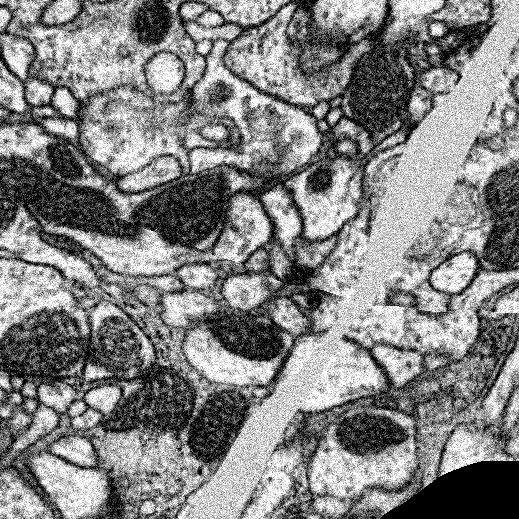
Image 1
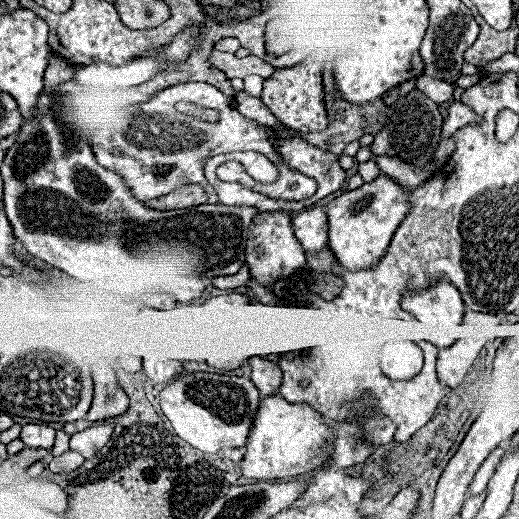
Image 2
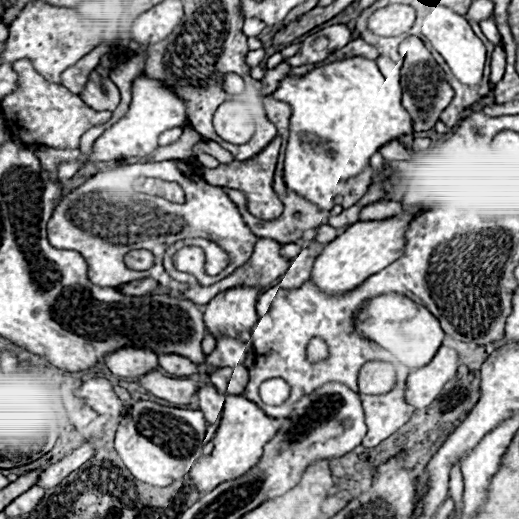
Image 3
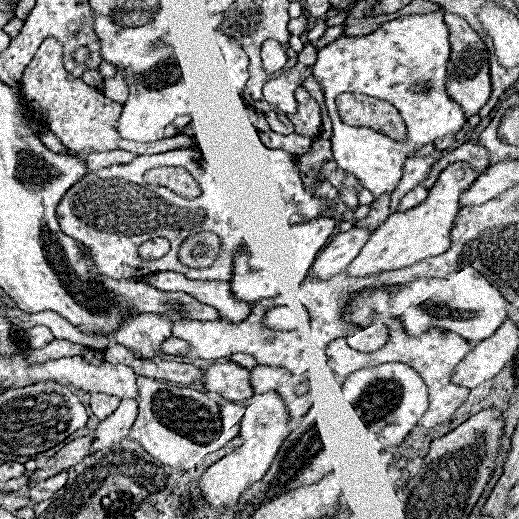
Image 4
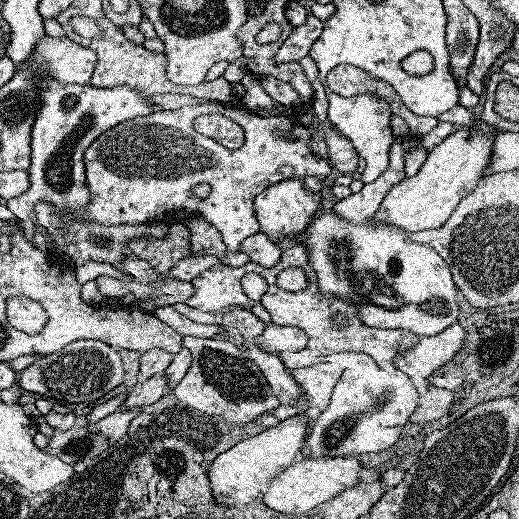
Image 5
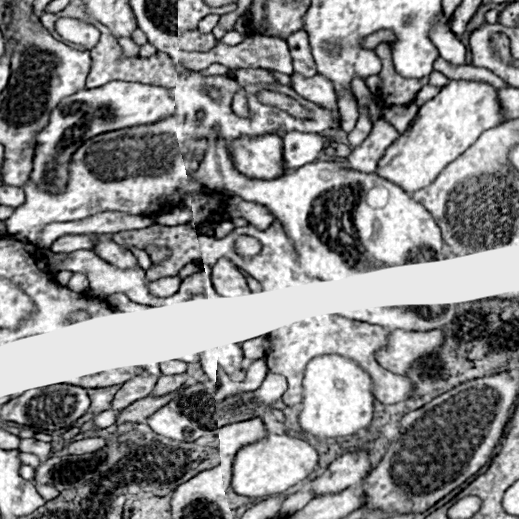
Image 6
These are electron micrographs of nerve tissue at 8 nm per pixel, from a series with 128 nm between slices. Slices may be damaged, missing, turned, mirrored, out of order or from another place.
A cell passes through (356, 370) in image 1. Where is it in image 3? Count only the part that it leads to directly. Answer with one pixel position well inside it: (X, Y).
(239, 444)

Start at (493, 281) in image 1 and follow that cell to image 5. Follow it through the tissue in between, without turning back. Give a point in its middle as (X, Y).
(416, 363)

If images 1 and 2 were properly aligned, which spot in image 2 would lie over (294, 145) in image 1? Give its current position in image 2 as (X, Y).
(325, 176)

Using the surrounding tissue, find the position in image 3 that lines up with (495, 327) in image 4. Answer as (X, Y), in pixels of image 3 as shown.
(426, 354)

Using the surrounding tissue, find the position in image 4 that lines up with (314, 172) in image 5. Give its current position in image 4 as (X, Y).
(318, 203)

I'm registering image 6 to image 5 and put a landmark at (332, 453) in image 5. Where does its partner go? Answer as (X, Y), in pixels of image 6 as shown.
(301, 438)

